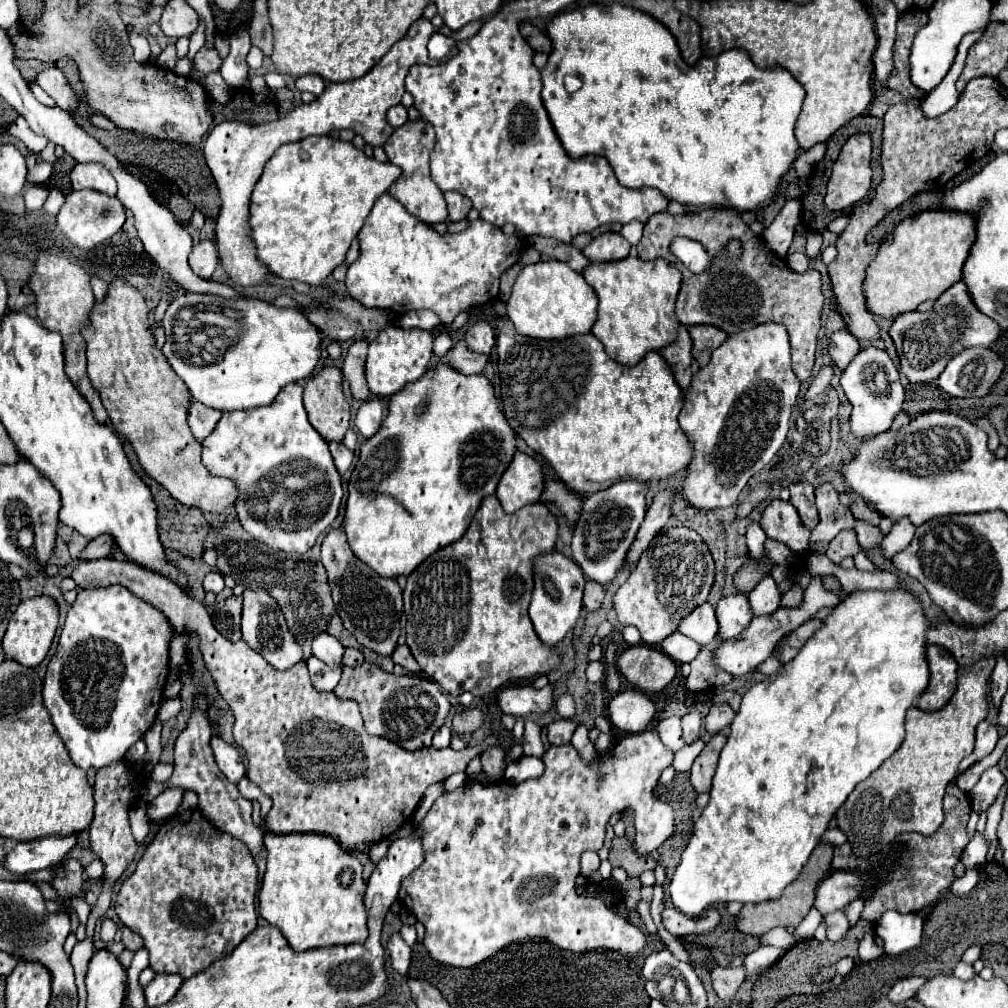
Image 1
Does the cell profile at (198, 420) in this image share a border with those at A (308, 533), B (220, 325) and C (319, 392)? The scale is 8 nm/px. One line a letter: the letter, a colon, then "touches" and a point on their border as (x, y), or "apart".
A: touches (213, 429)
B: touches (205, 404)
C: apart

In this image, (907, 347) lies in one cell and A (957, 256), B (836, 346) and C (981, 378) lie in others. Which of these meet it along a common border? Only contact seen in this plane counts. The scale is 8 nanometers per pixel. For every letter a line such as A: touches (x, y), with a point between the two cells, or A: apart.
A: touches (947, 289)
B: apart
C: touches (957, 353)

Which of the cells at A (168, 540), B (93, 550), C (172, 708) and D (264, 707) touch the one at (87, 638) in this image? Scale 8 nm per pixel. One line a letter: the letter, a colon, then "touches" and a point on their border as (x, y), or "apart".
A: apart
B: apart
C: touches (159, 707)
D: touches (137, 596)

